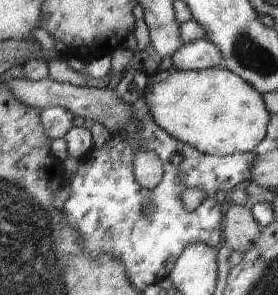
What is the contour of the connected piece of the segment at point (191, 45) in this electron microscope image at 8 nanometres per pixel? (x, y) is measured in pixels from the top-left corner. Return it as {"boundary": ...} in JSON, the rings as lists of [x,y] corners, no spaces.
{"boundary":[[[207,39],[182,43],[175,54],[171,54],[171,62],[176,70],[195,71],[222,67],[223,59],[214,43]]]}

